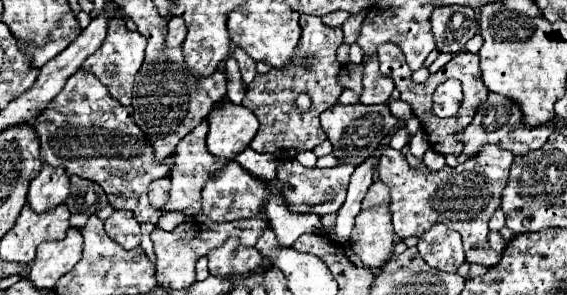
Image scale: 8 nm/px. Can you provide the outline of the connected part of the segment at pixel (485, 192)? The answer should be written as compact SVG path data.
M486 146L478 156L458 164L456 168L444 166L440 172L428 172L424 164L410 168L398 150L386 148L378 160L378 174L392 194L390 212L394 220L394 232L400 238L412 234L420 236L434 222L442 222L444 226L460 232L466 260L470 264L498 264L500 254L488 246L488 220L492 218L494 210L500 208L500 196L508 180L512 158L514 156L502 148Z

